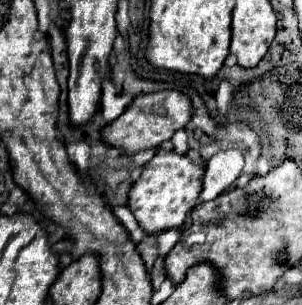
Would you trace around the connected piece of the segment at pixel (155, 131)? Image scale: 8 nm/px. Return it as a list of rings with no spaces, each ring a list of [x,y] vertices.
[[[161,90],[153,94],[137,96],[131,106],[111,124],[103,128],[103,140],[111,146],[123,148],[127,154],[135,154],[145,148],[157,148],[171,140],[171,136],[183,128],[193,114],[191,98],[179,90]]]

